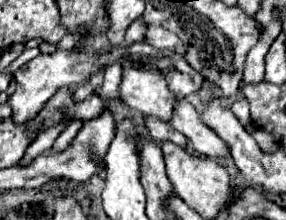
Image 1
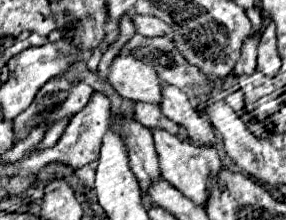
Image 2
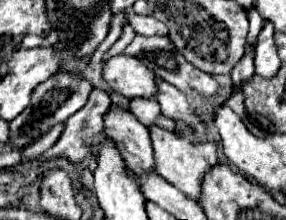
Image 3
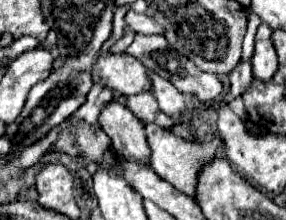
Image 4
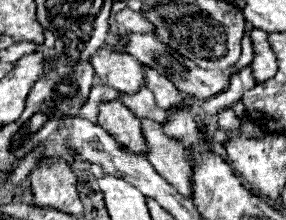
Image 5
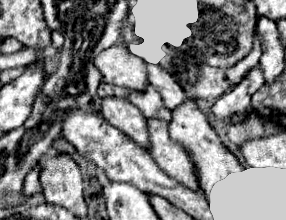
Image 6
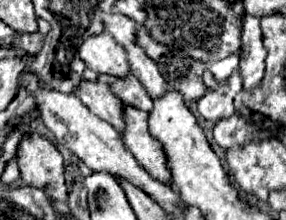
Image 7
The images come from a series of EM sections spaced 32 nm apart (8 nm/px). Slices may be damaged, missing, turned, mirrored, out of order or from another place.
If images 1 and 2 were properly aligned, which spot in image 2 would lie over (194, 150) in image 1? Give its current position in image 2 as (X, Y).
(188, 139)

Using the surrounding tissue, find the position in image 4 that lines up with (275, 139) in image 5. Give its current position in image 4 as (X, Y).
(278, 141)

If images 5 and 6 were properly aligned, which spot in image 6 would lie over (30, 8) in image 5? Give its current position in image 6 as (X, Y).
(38, 8)

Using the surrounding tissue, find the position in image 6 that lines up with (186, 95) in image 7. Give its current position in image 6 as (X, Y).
(202, 99)

